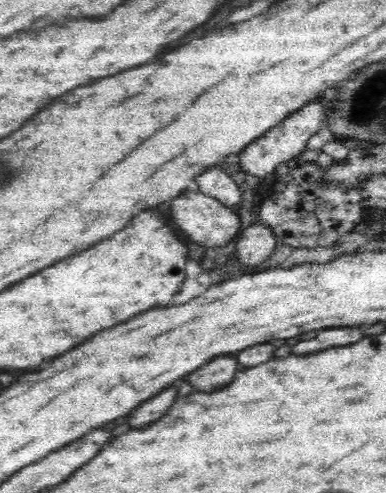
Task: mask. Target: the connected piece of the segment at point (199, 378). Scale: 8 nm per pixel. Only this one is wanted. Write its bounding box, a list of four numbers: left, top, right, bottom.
[187,356,237,392]

